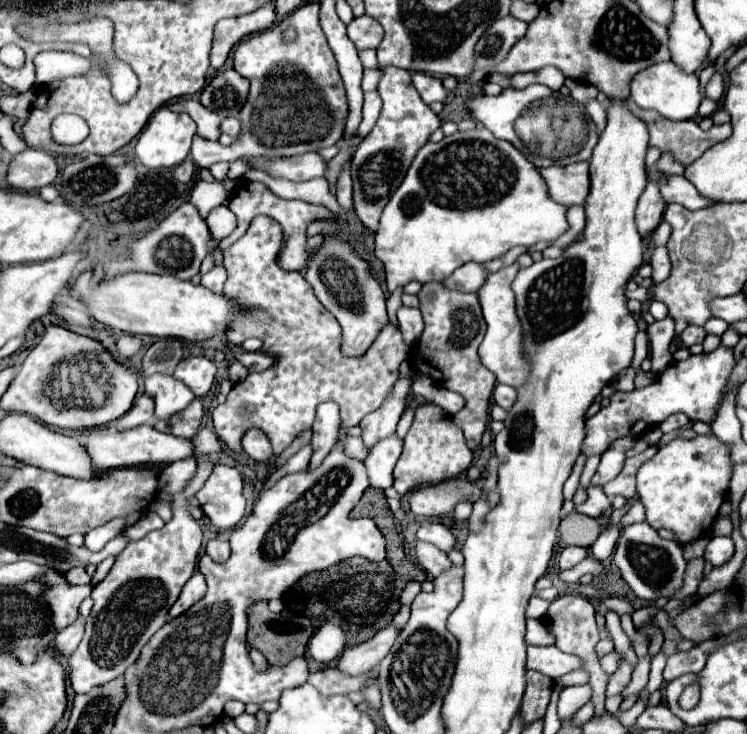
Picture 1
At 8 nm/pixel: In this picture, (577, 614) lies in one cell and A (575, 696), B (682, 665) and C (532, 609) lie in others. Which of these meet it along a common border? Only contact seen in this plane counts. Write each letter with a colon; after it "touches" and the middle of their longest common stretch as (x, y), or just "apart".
A: touches (591, 689)
B: apart
C: touches (546, 610)

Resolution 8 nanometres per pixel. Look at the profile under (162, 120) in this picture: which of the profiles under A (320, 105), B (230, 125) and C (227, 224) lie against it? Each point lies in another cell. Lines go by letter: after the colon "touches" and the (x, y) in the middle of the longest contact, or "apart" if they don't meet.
A: touches (191, 144)
B: apart
C: apart

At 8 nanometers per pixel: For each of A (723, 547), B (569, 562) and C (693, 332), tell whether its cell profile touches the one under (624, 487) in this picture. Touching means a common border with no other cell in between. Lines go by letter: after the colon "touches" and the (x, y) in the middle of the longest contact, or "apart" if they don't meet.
A: apart
B: apart
C: apart

